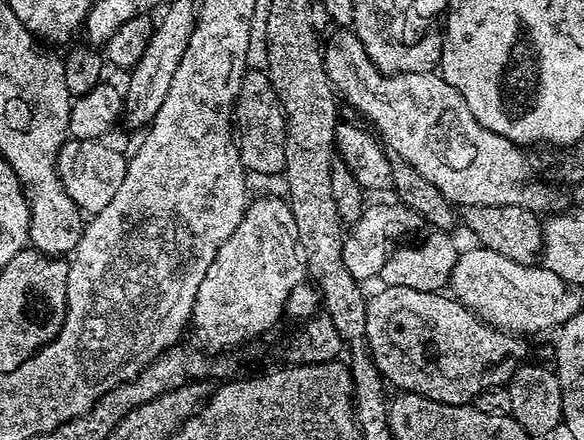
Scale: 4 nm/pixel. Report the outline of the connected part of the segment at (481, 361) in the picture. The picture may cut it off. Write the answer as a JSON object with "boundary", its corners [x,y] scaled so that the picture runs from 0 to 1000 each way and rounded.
{"boundary":[[[659,650],[627,680],[627,768],[634,811],[652,852],[687,891],[709,891],[760,918],[808,920],[825,891],[870,875],[878,845],[896,827],[906,791],[897,770],[842,745],[793,698],[774,670],[697,659],[697,650]]]}

